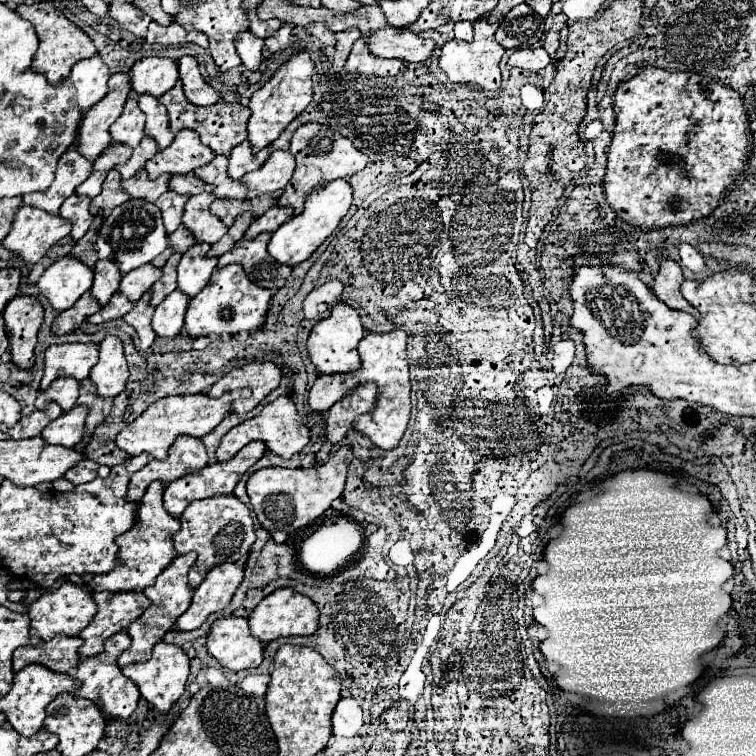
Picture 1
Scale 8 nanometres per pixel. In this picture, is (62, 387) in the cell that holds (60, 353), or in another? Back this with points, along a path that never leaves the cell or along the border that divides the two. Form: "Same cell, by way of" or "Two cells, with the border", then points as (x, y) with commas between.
Two cells, with the border (40, 389), (47, 390), (53, 380), (63, 376), (75, 377), (79, 382)

